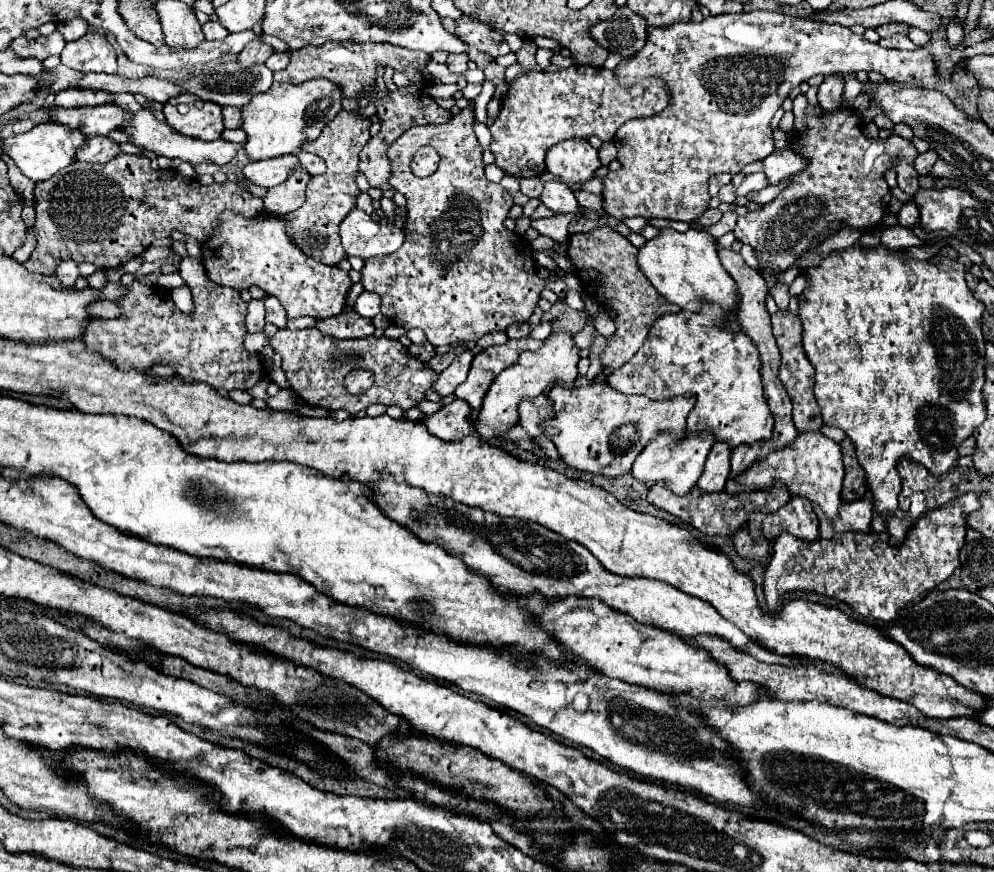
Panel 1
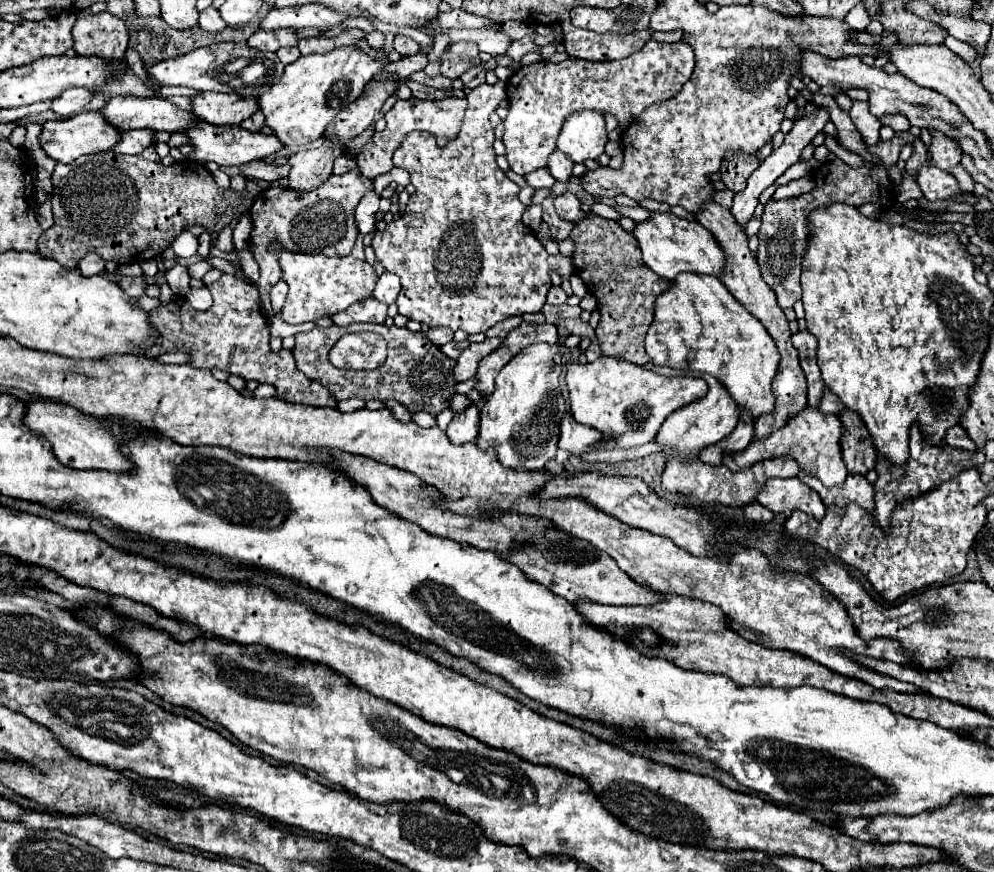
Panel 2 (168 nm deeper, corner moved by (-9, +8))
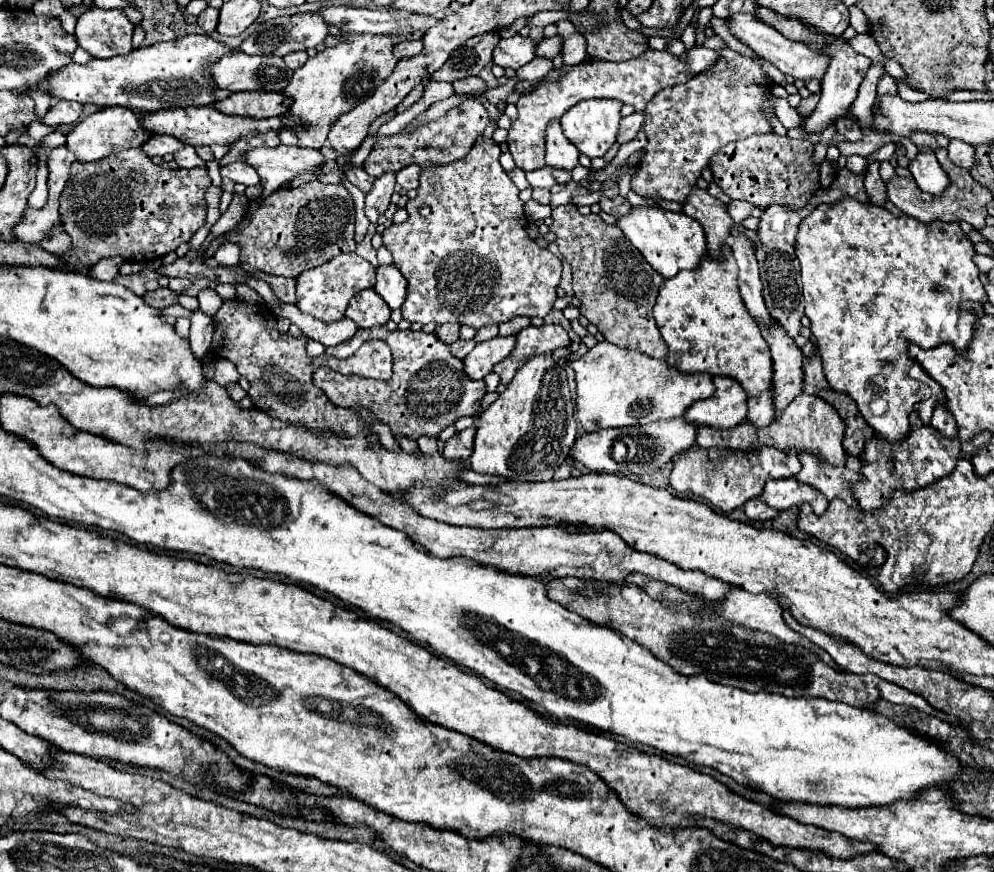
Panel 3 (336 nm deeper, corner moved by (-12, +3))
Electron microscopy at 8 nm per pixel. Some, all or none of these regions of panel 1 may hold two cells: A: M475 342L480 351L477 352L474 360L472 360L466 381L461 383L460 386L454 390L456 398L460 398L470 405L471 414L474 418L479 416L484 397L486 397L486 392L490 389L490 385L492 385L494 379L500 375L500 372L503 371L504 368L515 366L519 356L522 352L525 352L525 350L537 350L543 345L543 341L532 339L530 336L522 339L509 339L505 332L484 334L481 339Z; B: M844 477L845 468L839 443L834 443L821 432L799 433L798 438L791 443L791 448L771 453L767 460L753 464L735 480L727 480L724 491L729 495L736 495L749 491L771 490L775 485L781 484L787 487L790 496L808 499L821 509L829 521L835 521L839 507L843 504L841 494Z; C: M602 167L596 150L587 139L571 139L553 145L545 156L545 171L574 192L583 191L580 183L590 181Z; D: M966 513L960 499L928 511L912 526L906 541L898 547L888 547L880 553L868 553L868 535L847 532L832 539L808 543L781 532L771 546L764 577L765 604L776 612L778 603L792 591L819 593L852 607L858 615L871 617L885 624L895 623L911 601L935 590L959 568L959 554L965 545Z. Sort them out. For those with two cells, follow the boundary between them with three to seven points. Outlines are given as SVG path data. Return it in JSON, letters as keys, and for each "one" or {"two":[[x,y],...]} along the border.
{"A":{"two":[[508,340],[494,346],[480,351]]},"B":"one","C":"one","D":"one"}

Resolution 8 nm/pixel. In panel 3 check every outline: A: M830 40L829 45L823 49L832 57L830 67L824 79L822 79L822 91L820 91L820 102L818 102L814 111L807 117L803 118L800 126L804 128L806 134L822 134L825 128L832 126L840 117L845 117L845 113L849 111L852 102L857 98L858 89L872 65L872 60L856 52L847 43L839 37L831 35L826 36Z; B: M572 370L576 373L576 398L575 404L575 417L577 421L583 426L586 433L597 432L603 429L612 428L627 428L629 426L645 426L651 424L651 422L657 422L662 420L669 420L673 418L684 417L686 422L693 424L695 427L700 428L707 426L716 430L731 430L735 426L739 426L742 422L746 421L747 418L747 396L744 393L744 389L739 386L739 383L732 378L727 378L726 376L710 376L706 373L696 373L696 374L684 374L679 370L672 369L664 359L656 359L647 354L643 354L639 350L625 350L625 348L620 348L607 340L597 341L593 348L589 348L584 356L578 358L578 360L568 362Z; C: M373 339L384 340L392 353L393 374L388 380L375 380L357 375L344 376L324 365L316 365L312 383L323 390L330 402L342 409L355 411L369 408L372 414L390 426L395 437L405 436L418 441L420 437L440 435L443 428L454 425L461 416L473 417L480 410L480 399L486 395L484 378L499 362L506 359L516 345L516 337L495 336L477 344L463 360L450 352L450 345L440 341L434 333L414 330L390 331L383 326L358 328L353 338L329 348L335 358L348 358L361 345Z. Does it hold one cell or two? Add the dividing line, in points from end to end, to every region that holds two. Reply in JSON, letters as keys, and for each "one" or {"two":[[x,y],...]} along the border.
{"A":"one","B":{"two":[[713,377],[714,391],[707,397],[695,401],[681,415]]},"C":{"two":[[463,360],[463,371],[472,379],[482,379]]}}

